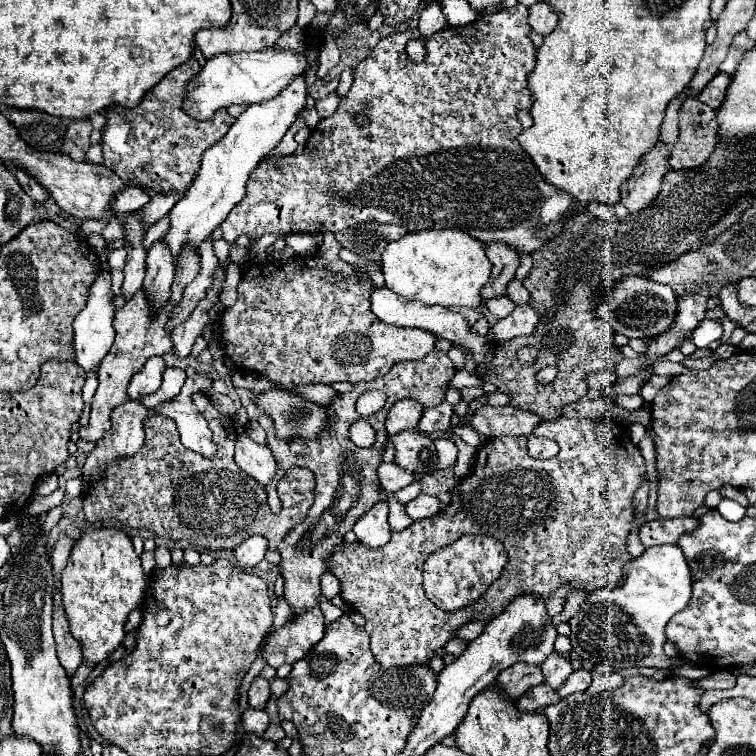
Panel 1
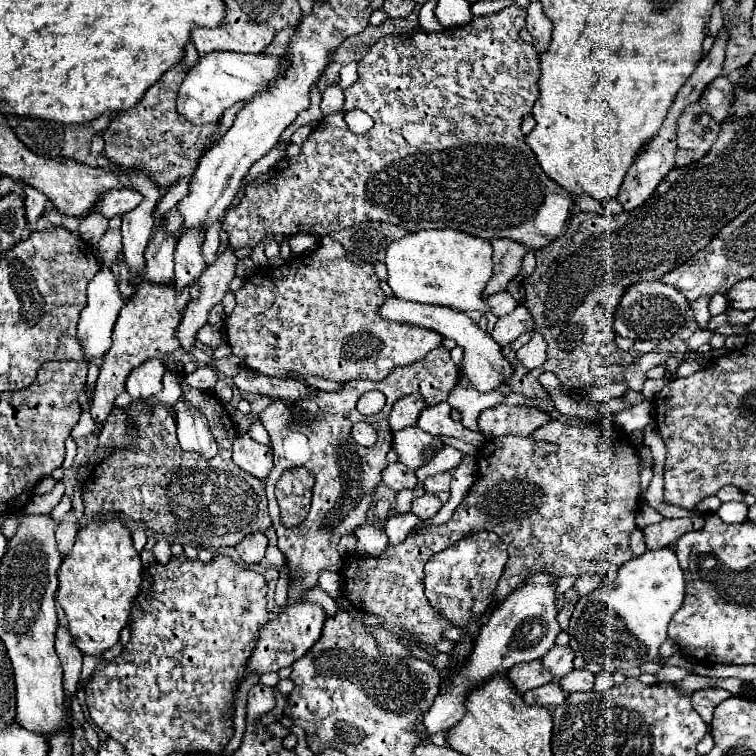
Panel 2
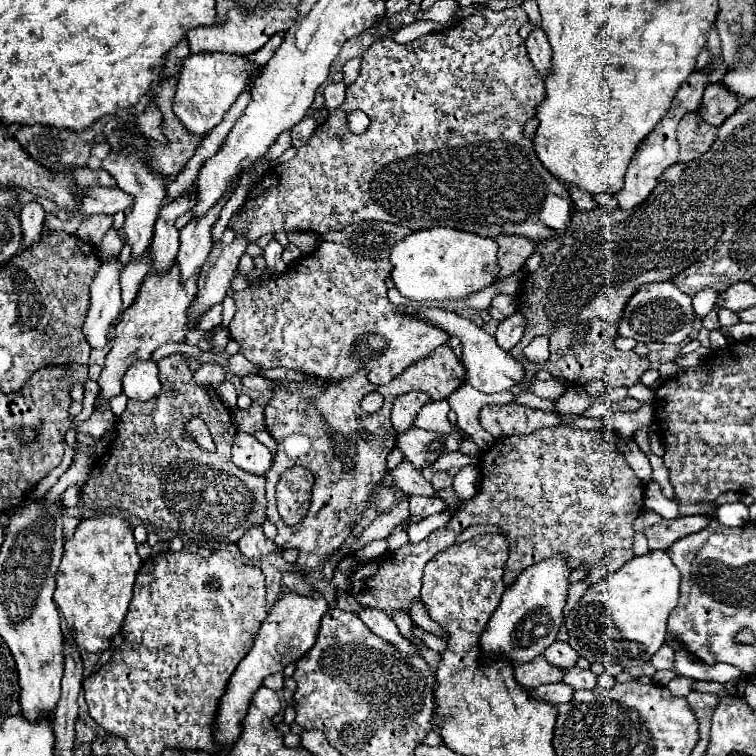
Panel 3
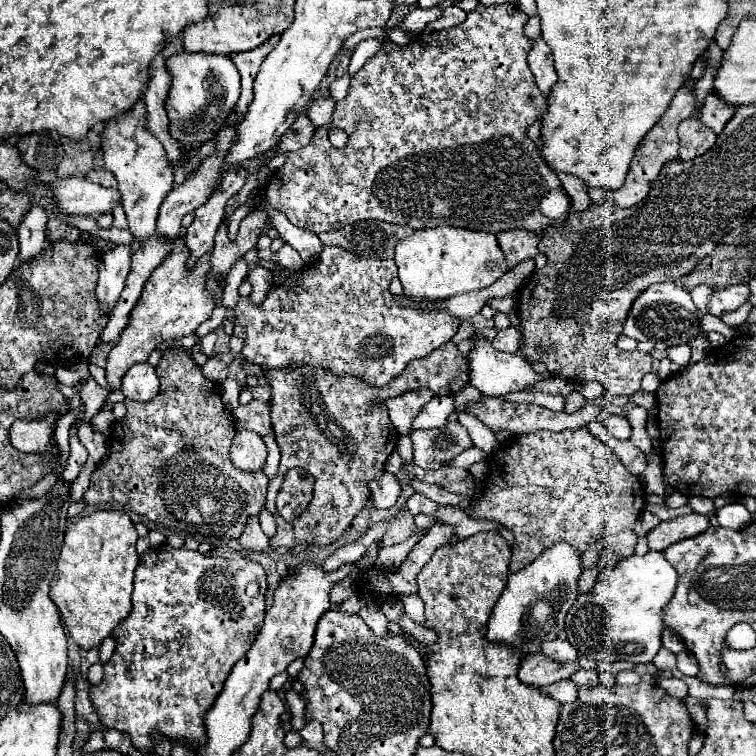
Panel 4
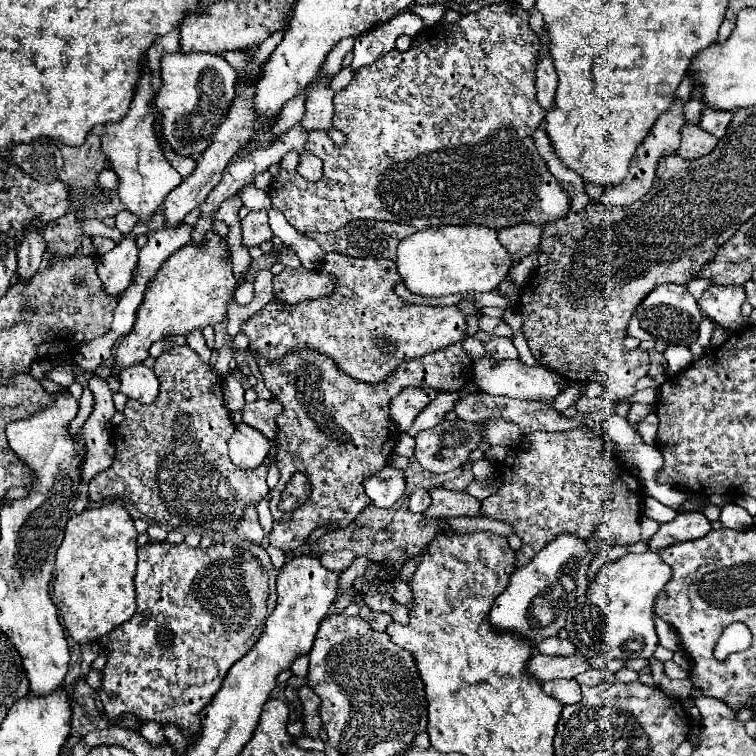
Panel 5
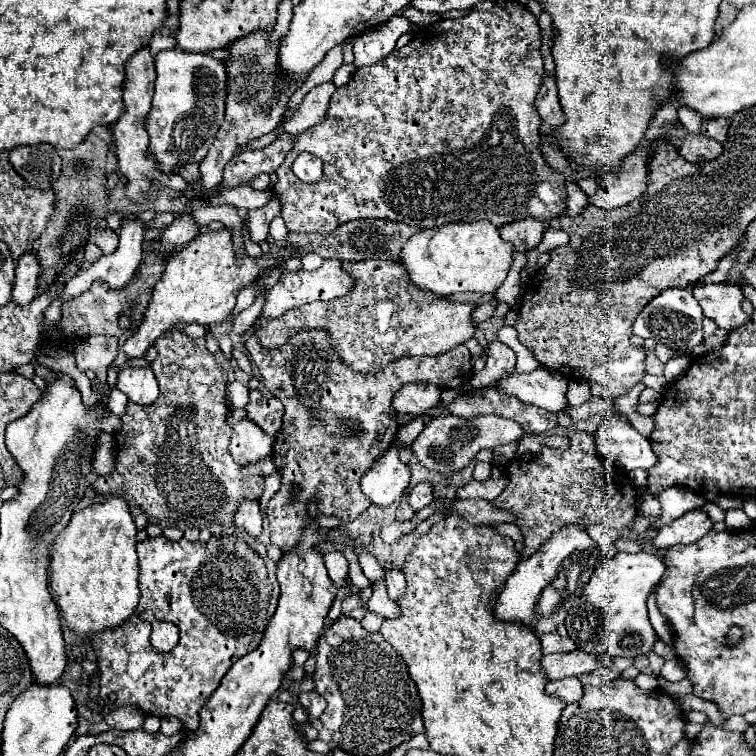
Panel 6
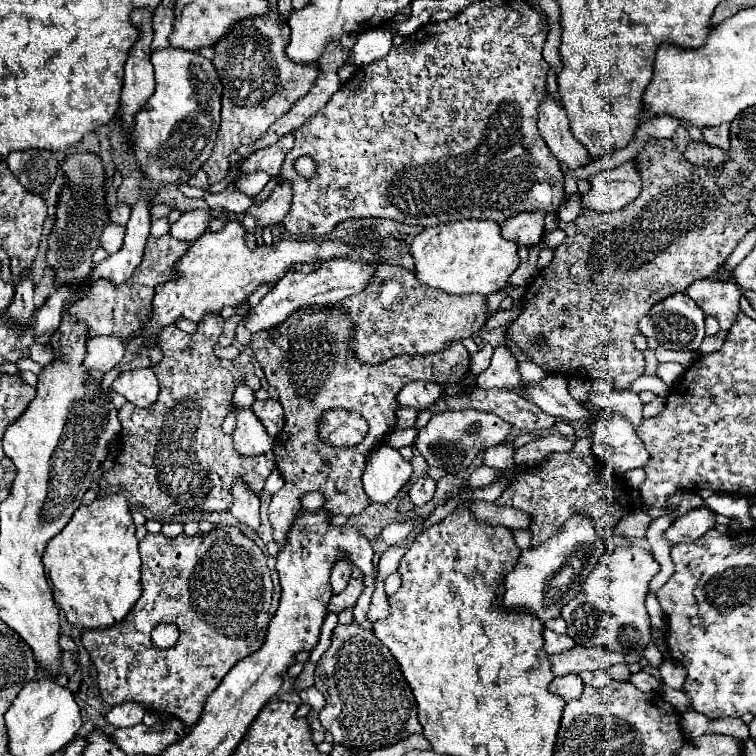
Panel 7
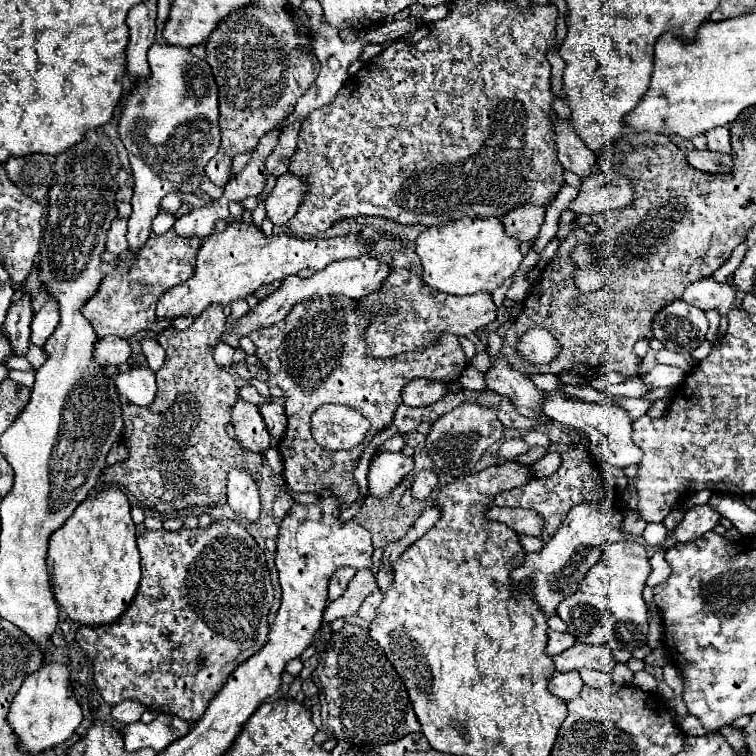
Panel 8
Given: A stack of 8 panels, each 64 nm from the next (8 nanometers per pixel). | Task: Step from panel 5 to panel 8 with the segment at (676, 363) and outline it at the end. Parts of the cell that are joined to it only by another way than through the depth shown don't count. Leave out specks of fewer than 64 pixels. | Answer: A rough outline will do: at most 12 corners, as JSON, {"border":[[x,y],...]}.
{"border":[[654,366],[642,374],[648,390],[678,386],[684,370],[676,366]]}

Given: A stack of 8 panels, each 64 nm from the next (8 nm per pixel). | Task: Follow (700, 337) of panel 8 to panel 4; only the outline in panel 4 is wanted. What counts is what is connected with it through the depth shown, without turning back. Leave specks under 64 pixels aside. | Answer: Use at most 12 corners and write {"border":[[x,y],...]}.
{"border":[[678,282],[636,298],[624,334],[688,344],[700,314]]}

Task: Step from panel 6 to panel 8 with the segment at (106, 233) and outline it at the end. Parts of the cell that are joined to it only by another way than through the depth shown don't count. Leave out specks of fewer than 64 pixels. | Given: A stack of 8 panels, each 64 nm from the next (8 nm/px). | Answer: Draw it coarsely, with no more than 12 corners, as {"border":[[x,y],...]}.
{"border":[[122,218],[112,222],[108,232],[108,252],[124,254],[128,250],[126,226]]}

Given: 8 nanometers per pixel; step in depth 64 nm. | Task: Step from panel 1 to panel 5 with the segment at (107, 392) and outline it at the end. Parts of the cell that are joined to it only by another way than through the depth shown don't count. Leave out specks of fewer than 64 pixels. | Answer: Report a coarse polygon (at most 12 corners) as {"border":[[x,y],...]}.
{"border":[[226,238],[174,252],[150,280],[116,370],[156,340],[222,324],[240,278]]}

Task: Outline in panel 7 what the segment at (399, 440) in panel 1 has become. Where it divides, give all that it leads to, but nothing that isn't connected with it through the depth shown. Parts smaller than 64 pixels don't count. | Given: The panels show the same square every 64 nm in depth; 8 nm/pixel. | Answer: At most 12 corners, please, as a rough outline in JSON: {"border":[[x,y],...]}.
{"border":[[466,408],[432,416],[414,446],[460,474],[512,426]]}

